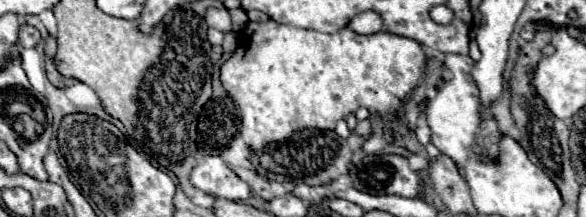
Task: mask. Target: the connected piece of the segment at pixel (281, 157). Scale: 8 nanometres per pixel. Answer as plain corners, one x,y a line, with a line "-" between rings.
305,128
295,132
285,142
271,142
261,150
261,160
255,160
255,172
259,176
269,176
277,182
293,182
293,184
307,184
307,186
319,186
325,182
335,180
341,174
349,172
351,156
357,148
361,148
363,138
357,134
351,134
349,138
339,138
331,130
317,130
317,128

